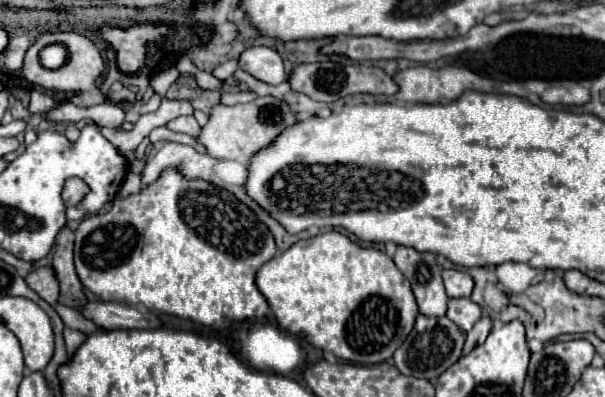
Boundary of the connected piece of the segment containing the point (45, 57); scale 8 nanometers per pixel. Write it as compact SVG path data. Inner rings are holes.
M52 44L52 46L46 46L42 52L40 52L40 62L46 66L46 68L60 68L66 60L66 50L62 44Z

